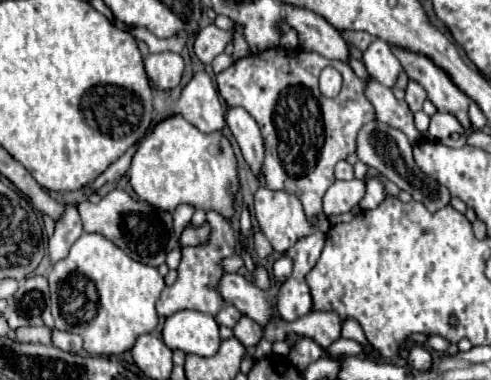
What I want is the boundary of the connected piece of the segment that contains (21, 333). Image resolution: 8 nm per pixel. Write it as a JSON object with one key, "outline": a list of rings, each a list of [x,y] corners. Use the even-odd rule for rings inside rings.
{"outline":[[[46,325],[40,327],[20,327],[16,331],[16,339],[20,343],[42,343],[42,345],[50,345],[52,343],[52,329]]]}

